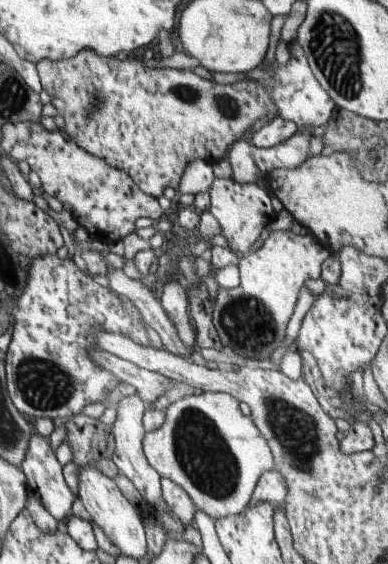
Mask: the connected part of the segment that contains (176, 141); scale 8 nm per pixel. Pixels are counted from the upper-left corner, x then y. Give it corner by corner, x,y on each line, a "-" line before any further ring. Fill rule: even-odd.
83,49
79,51
73,58
51,60
43,59
36,63
38,75
43,90
47,91
52,97
52,104
57,108
58,115
63,116
65,125
59,130
65,131
77,144
90,152
93,156
98,156
100,159
106,160
111,166
118,168
120,171
127,171
127,174
135,181
135,184
149,196
158,198
163,195
165,188
177,189
180,183
180,177
184,174
185,167
194,160
205,159
212,164
226,157
225,152
235,141
246,139
251,127
257,120
271,121
277,118
278,108
272,101
272,96
268,93
263,82
255,79
244,79
243,82
236,82
233,84
218,84
214,80
209,80
196,75
193,70
175,69
169,67
150,68
146,65
141,65
140,57
129,57
127,61
117,59
117,56
99,56
91,49

